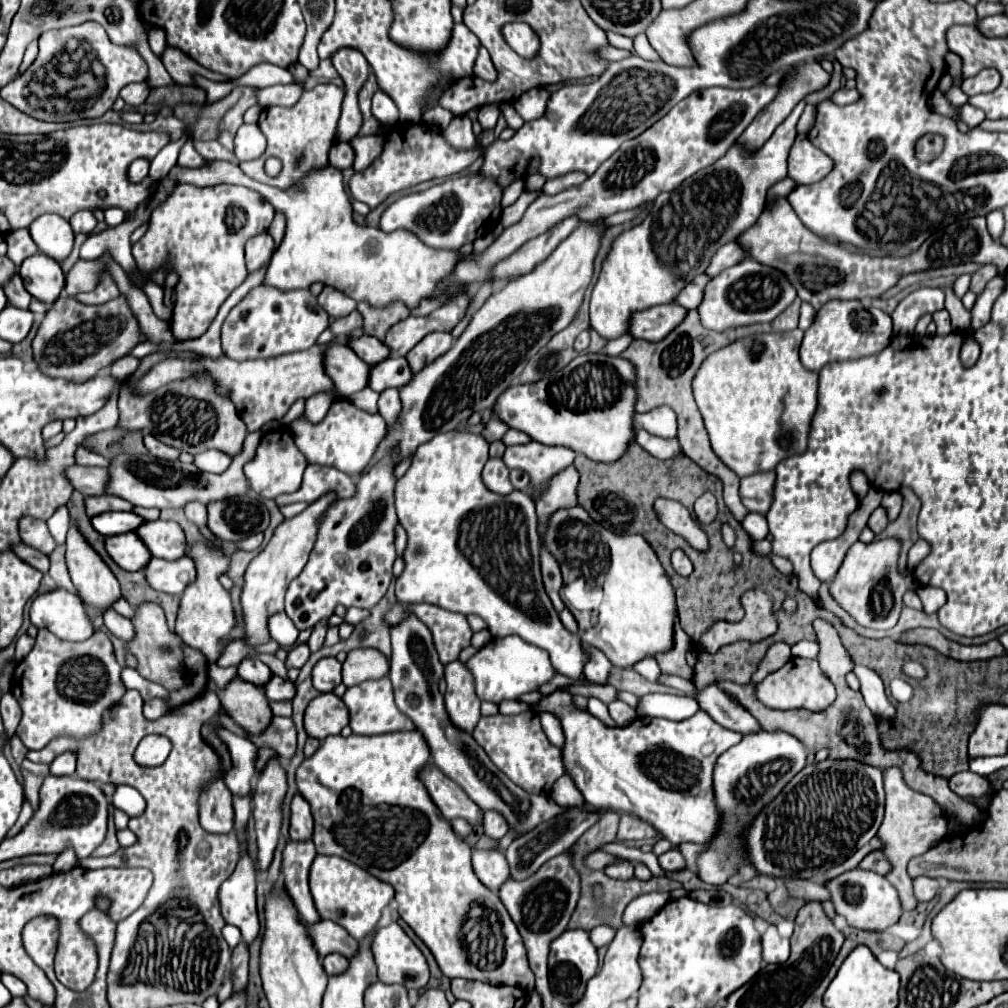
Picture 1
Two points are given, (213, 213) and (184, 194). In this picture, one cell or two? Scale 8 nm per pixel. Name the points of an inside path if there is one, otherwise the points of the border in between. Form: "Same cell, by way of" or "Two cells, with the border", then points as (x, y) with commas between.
Same cell, by way of (198, 206)

